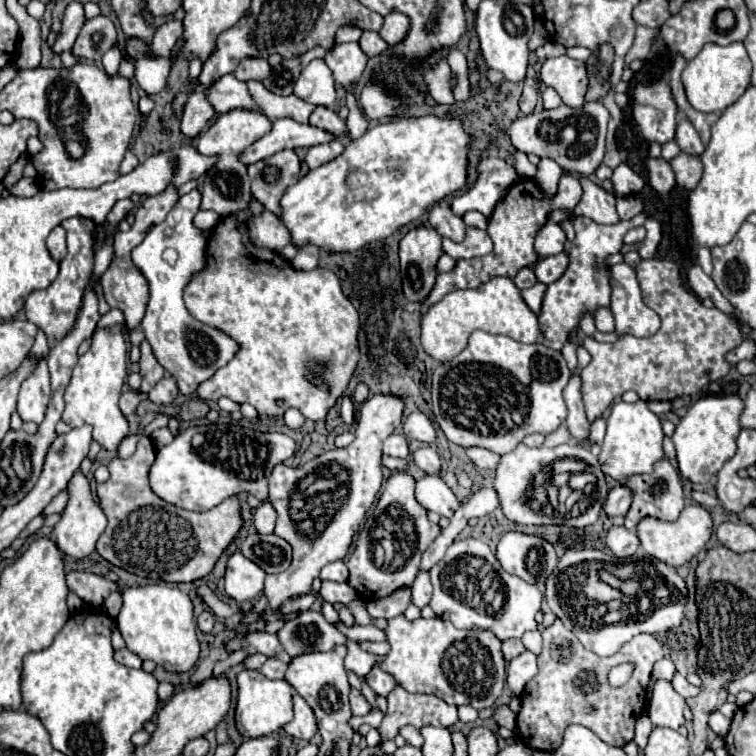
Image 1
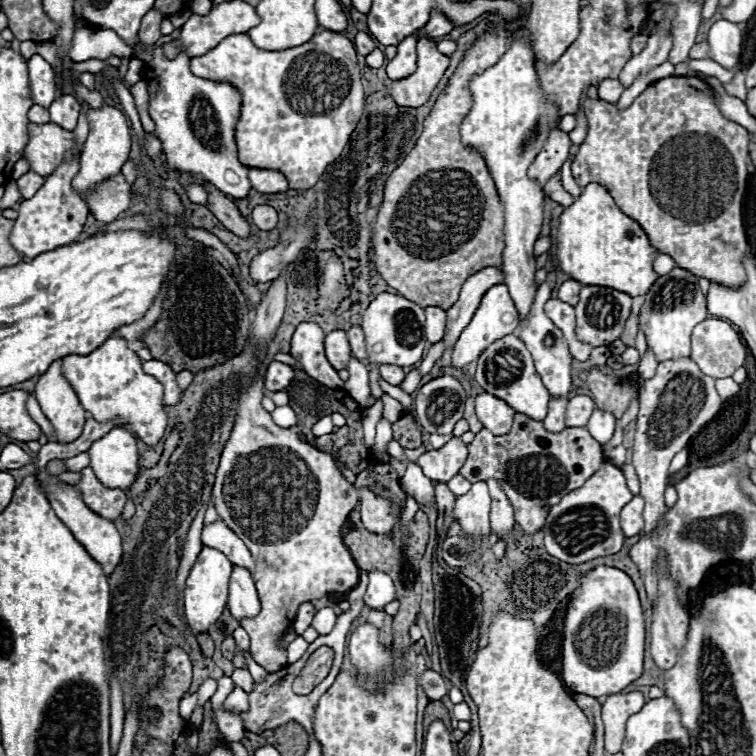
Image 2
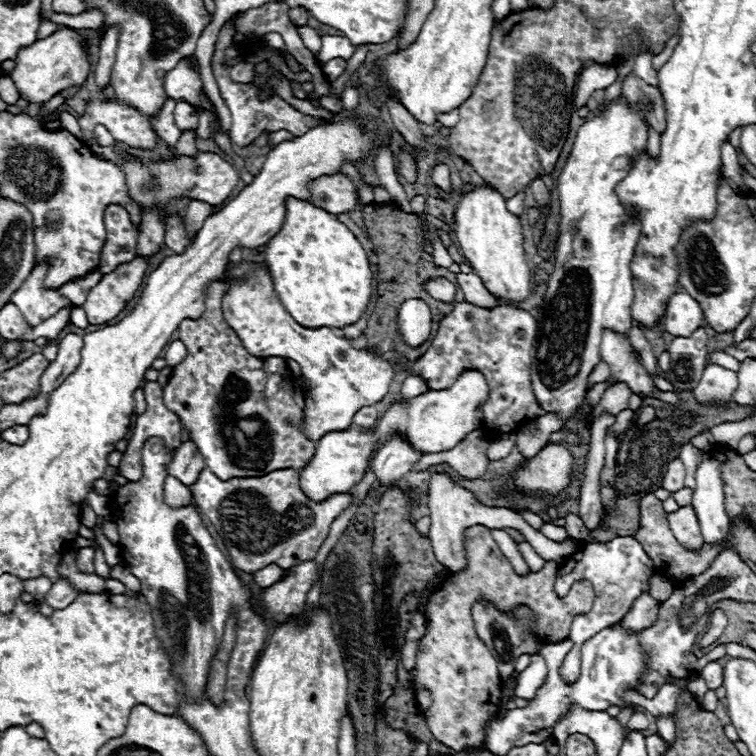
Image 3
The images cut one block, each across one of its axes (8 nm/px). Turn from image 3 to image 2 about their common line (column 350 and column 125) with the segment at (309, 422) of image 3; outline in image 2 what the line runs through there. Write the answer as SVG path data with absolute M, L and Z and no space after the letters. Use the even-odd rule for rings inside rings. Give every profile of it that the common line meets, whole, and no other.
M110 336L102 346L86 356L66 356L62 360L62 374L74 388L84 410L98 422L122 418L134 428L134 434L146 444L158 444L166 428L166 412L162 404L162 384L142 372L142 360L136 352L126 348L124 338Z

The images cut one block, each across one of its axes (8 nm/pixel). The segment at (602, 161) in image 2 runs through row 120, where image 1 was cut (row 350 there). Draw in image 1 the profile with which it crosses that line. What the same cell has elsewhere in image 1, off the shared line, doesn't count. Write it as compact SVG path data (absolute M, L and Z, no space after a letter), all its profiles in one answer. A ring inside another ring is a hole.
M650 258L650 260L640 260L640 264L636 264L634 270L638 274L638 284L642 288L642 300L660 316L662 328L650 338L636 338L630 334L620 334L618 340L612 344L596 342L594 338L584 338L582 346L592 356L592 362L580 372L586 416L590 422L600 418L604 410L614 402L614 398L622 396L626 390L634 390L646 402L648 400L674 400L682 394L690 396L690 394L700 392L710 382L716 382L728 374L732 366L726 362L726 354L744 342L744 336L736 320L732 320L728 314L724 314L718 308L706 308L694 294L690 294L690 290L682 284L680 270L674 262Z

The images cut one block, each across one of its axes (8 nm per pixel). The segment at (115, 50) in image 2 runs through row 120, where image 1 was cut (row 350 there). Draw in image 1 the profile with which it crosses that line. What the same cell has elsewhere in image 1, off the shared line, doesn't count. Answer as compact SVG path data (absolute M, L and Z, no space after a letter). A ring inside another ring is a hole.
M192 190L184 196L180 196L178 204L172 208L172 212L166 216L162 224L152 226L148 230L142 244L138 244L132 252L134 264L140 268L140 272L150 282L150 302L146 316L142 320L142 330L150 346L154 348L154 354L158 362L174 376L178 388L182 394L190 396L196 394L198 386L214 376L214 372L222 366L226 366L234 354L238 352L238 344L226 336L224 332L210 328L202 322L196 322L190 312L184 306L184 288L192 280L194 274L202 272L206 264L206 238L198 228L194 228L192 218L200 208L200 192ZM166 230L172 230L166 234ZM172 248L176 252L174 264L164 260L164 252Z

